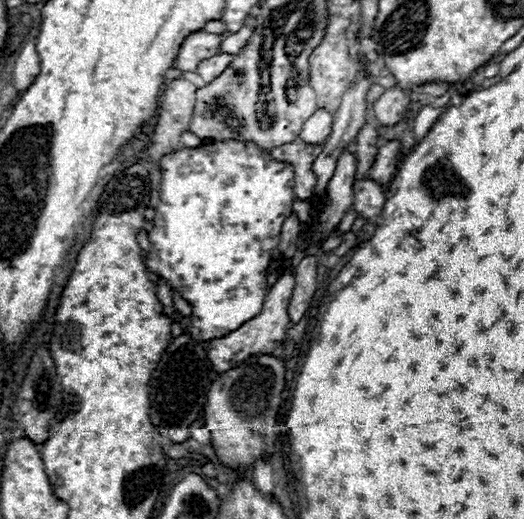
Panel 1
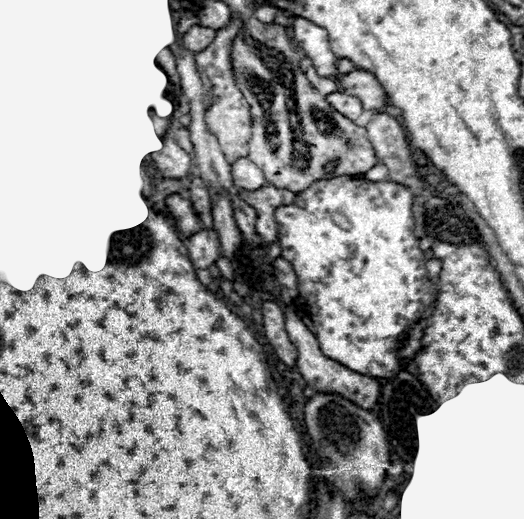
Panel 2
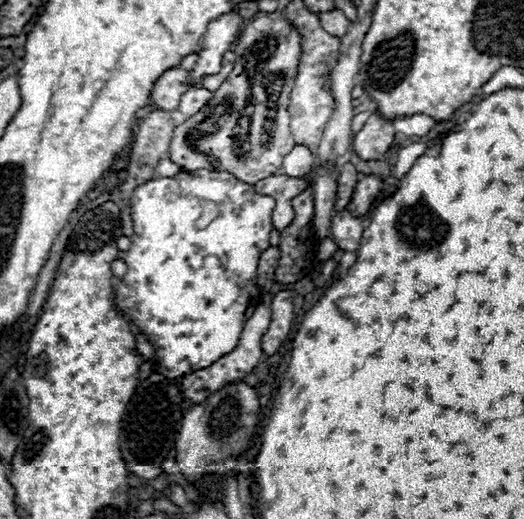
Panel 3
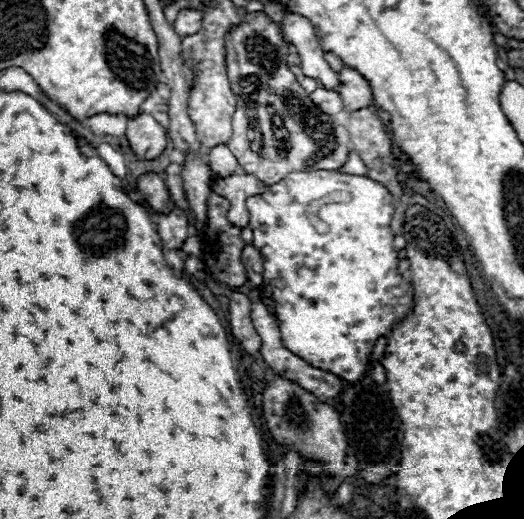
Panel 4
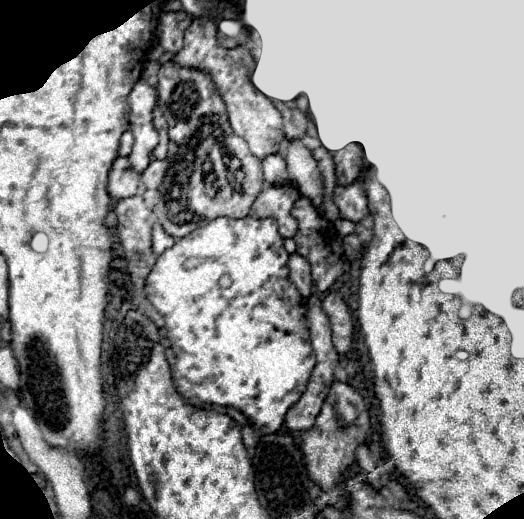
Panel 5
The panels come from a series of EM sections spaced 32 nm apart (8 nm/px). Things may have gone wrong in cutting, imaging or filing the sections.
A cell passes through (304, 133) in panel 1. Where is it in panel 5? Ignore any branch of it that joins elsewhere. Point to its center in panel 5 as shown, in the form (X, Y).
(275, 168)

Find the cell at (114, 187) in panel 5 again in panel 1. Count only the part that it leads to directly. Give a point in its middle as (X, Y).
(197, 46)

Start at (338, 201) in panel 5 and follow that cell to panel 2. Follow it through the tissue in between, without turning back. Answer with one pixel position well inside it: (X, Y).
(203, 248)

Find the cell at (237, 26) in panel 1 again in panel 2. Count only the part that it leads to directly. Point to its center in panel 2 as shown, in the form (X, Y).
(310, 38)

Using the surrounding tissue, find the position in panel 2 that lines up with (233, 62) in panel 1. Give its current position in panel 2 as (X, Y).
(326, 104)

